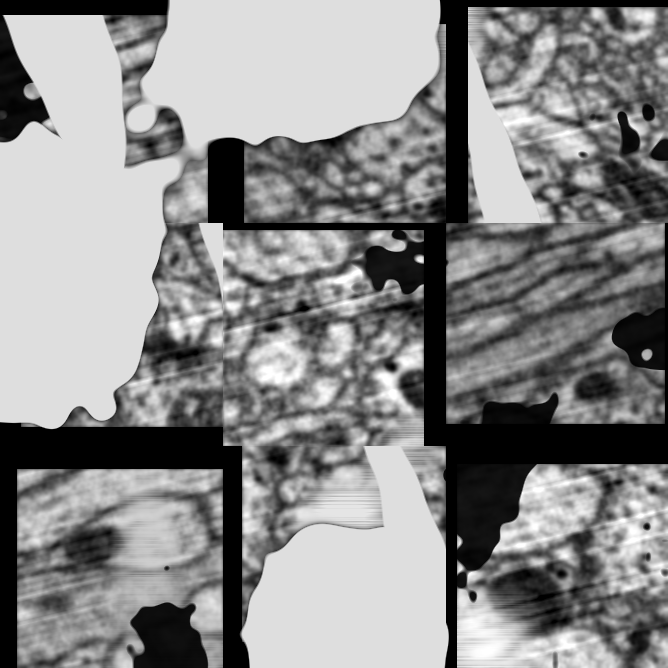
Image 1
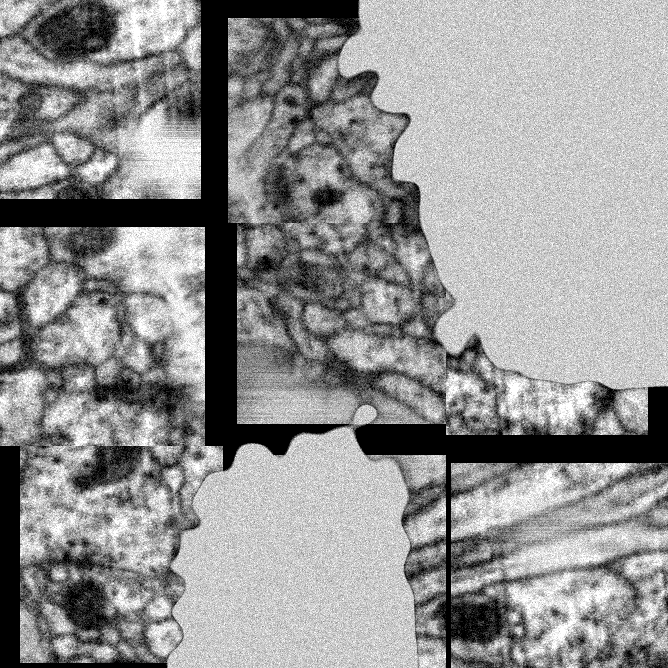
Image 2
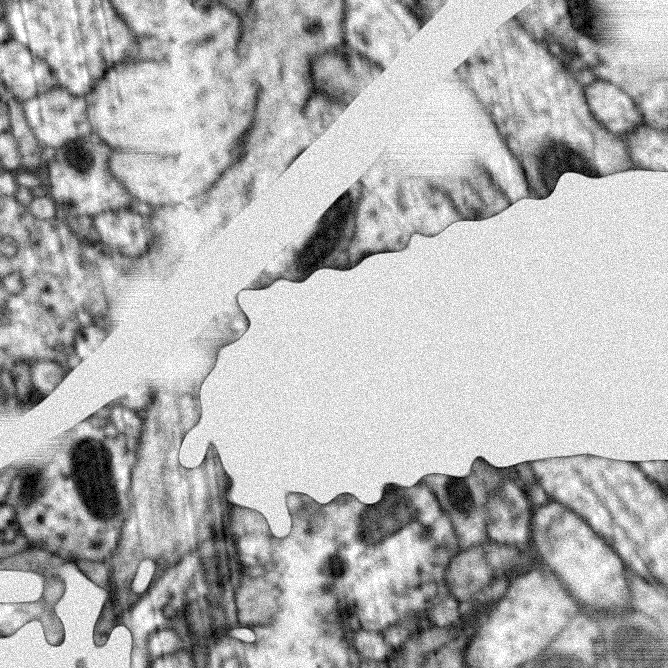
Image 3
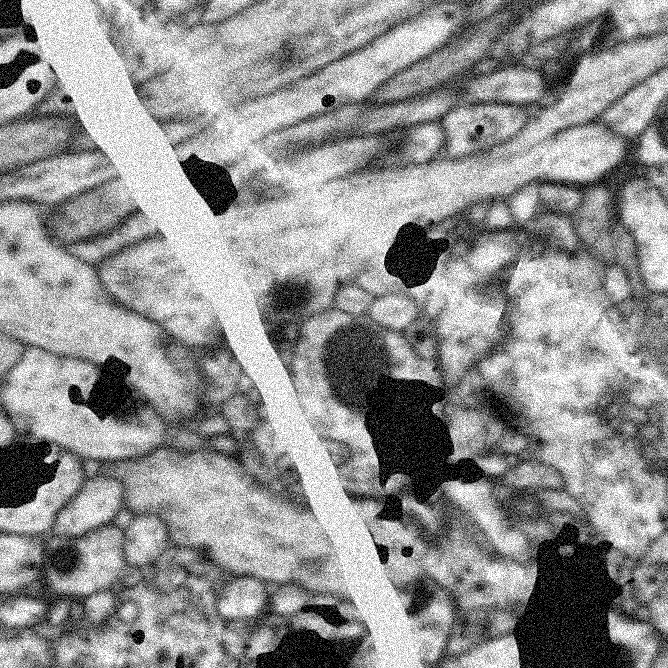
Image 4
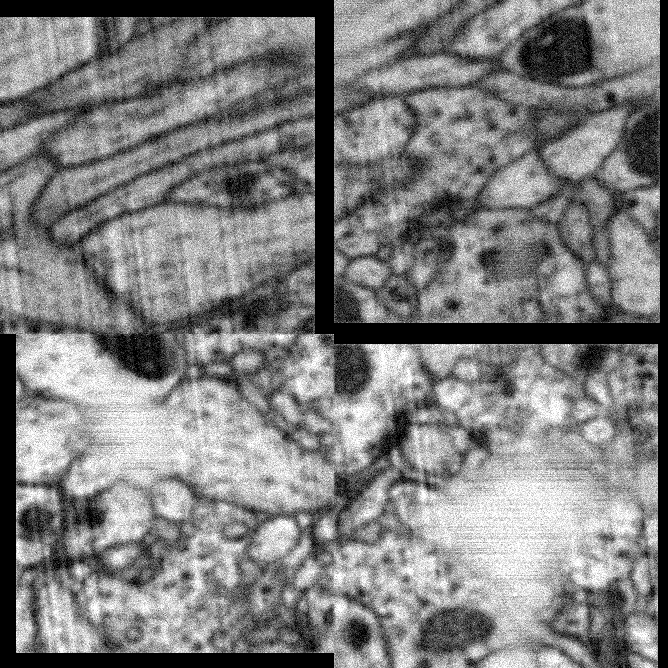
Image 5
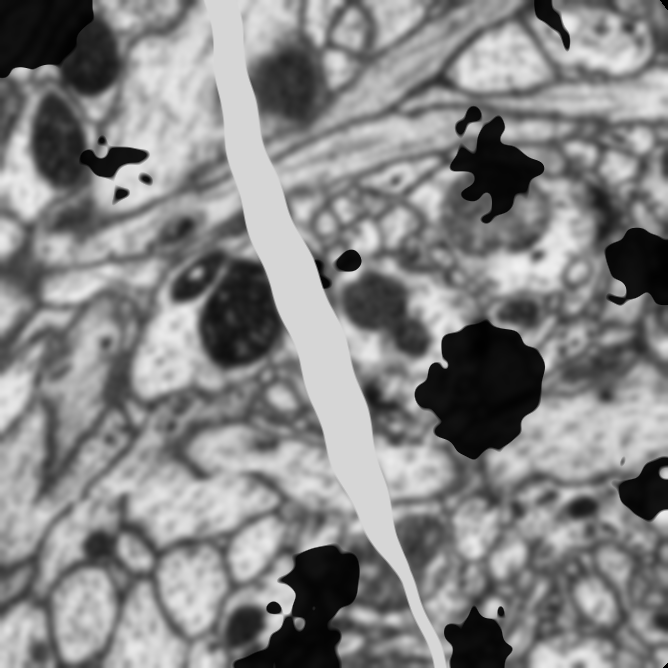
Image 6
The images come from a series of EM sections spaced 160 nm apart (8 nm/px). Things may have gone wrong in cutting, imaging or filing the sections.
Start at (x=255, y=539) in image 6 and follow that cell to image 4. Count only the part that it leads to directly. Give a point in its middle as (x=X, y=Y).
(x=99, y=499)

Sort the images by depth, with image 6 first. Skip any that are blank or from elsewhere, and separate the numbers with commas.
6, 3, 4, 5, 2, 1

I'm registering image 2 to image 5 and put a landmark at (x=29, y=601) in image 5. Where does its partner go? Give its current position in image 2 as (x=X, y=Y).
(x=1, y=408)

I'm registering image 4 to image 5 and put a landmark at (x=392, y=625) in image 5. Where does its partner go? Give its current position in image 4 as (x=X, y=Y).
(x=433, y=593)

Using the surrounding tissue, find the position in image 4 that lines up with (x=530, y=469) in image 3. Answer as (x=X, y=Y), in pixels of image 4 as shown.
(x=491, y=218)

